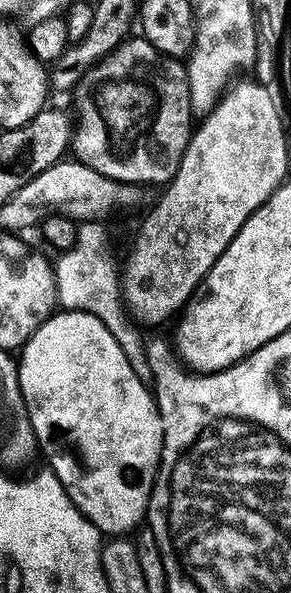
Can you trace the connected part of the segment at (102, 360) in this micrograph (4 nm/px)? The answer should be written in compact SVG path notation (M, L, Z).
M66 310L56 311L48 323L42 324L27 339L26 345L21 350L21 355L17 360L21 394L42 455L47 455L47 460L51 463L48 464L50 471L57 474L57 478L65 486L71 501L78 506L81 514L85 514L85 518L89 518L89 522L93 522L93 526L99 528L100 533L111 538L134 533L144 523L147 507L151 501L151 491L155 489L155 476L159 473L159 462L163 458L163 419L159 416L159 405L152 389L137 380L137 375L133 374L133 369L129 366L124 351L118 346L117 338L93 314Z

